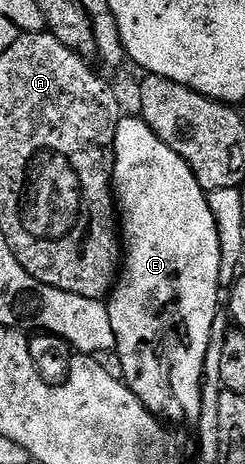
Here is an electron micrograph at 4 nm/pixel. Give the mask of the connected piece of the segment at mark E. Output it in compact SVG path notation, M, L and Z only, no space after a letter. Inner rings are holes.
M134 115L134 117L123 116L122 122L116 127L112 188L116 202L116 213L120 218L120 245L124 250L124 260L120 265L118 280L108 298L108 308L112 319L116 352L118 358L122 360L122 377L127 387L142 400L144 407L148 407L151 413L161 415L167 422L175 421L178 425L197 426L201 415L202 368L205 363L205 355L208 354L213 320L220 316L218 292L223 292L224 289L220 279L222 255L220 253L220 231L216 225L216 215L212 213L207 190L200 187L200 183L189 163L180 155L176 155L176 151L172 151L172 147L168 147L168 143L161 141L156 135L156 131L152 131L152 127L148 127L146 122L138 115Z

